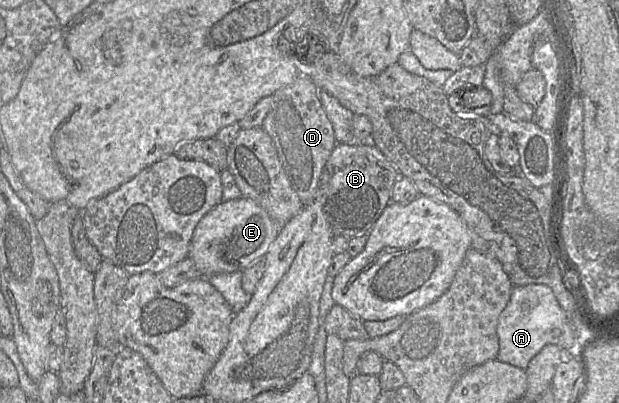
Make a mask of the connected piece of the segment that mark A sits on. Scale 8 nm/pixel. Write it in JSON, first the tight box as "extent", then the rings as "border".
{"extent":[497,284,576,369],"border":[[[545,284],[513,286],[510,300],[498,319],[497,335],[497,359],[522,369],[526,369],[530,360],[547,344],[568,350],[576,342],[573,321],[561,308],[553,290]]]}

